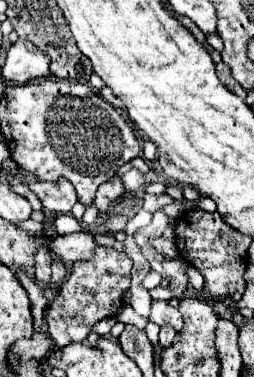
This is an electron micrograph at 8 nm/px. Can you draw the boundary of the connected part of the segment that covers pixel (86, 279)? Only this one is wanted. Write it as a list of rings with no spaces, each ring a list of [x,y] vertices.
[[[99,247],[95,259],[73,263],[59,295],[51,301],[51,309],[47,309],[47,331],[57,347],[83,341],[99,319],[113,317],[119,311],[119,305],[123,305],[123,291],[131,284],[132,267],[133,261],[125,253],[107,247]]]

